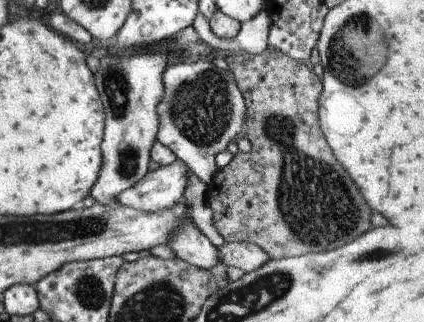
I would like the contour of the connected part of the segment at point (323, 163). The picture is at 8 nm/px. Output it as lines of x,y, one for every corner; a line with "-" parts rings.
230,52
224,54
223,57
245,104
246,121
242,135
249,140
251,149
247,153
238,151
228,164
221,169
217,169
210,184
206,184
205,198
210,204
216,232
219,232
224,241
250,241
252,244
261,247
268,259
281,259
297,257
306,253
317,253
320,250
330,250
330,248
342,246
342,244
358,238
366,230
370,230
370,208
364,204
360,192
356,192
356,188
352,186
352,180
348,178
344,168
340,168
340,164
334,160
334,156
332,156
332,152
326,144
326,139
321,133
317,115
317,100
322,90
322,83
311,71
308,62
292,60
282,53
276,56
268,56
266,52
251,56
244,52

